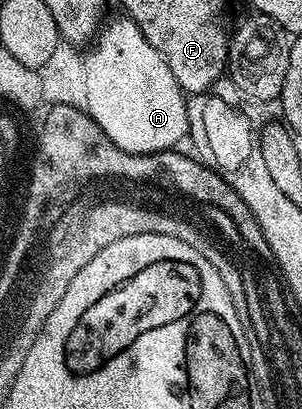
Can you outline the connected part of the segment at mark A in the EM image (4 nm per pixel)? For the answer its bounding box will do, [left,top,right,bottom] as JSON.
[84,17,189,155]

